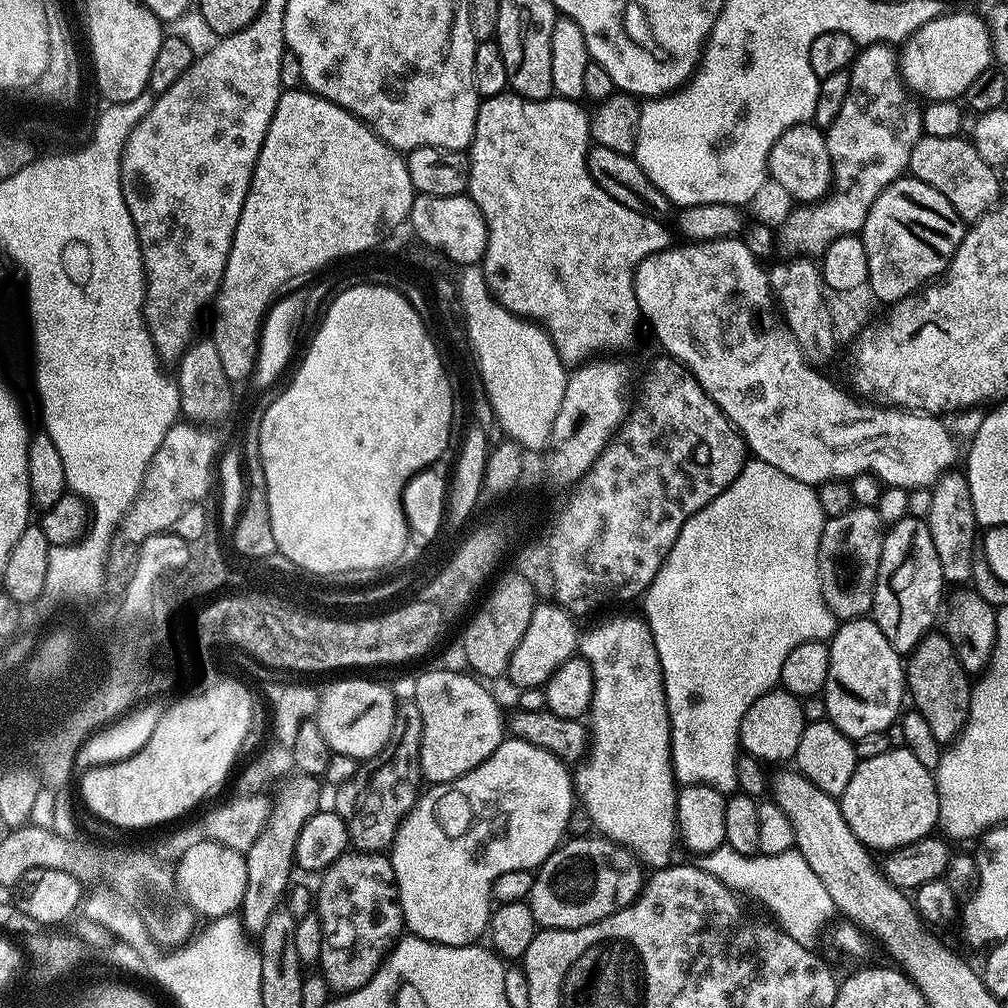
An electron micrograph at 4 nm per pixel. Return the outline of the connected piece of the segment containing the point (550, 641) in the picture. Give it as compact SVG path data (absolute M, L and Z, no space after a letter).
M537 603L534 614L530 614L530 626L526 626L526 634L522 634L522 642L514 650L508 663L506 676L517 686L522 688L539 688L547 684L548 679L578 652L578 627L574 621L573 613L567 608L555 603Z

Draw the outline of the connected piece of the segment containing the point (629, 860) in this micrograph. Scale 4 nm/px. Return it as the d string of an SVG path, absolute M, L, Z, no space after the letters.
M591 835L561 843L535 869L526 903L541 929L590 926L618 910L629 908L644 889L646 868L637 853L615 840Z

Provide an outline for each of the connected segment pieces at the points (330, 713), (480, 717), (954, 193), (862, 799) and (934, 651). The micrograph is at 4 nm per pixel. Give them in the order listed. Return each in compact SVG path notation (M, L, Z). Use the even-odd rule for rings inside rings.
M336 680L328 689L320 692L320 710L316 721L335 755L364 762L371 756L379 757L389 747L398 728L398 701L387 683L379 684L376 680Z
M432 668L429 672L415 677L417 696L414 703L422 714L420 770L423 779L429 785L446 784L454 779L462 778L468 771L474 770L480 763L486 762L506 739L505 713L492 697L491 691L487 687L484 689L485 685L475 675L464 672L451 672L448 668Z
M961 135L950 138L921 136L910 154L907 171L915 180L926 182L926 186L934 186L934 190L938 190L938 194L942 194L942 198L954 206L960 219L965 222L975 222L997 207L996 199L1000 196L997 169L982 162L971 139Z
M894 746L886 754L878 754L878 758L859 761L846 790L838 797L838 803L850 830L854 830L856 837L872 850L901 848L903 844L933 835L935 828L932 827L940 824L940 795L935 775L903 746Z
M943 634L925 636L919 647L907 657L907 695L911 703L912 700L916 703L913 704L915 711L920 712L922 718L926 718L930 731L942 746L951 745L963 732L964 724L968 720L973 687L970 674L964 669L962 662L958 662L954 646L950 646L947 636Z

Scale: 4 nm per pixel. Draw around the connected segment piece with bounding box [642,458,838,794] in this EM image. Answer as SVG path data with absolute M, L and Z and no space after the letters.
M755 458L749 459L743 470L738 474L738 478L734 478L734 482L730 482L730 486L726 490L722 490L722 494L718 494L718 498L710 501L705 508L698 510L698 514L694 514L680 528L678 538L674 542L674 546L668 551L668 556L662 562L662 566L658 570L658 574L654 578L654 582L649 586L647 592L643 593L644 612L643 619L648 622L648 629L654 640L658 662L660 663L661 676L664 679L664 702L668 707L668 721L670 722L670 730L672 731L672 771L676 774L676 779L681 785L685 784L708 784L711 788L725 794L732 794L737 791L736 786L736 763L742 754L740 746L740 727L742 726L742 718L746 718L746 710L750 710L750 706L754 706L754 702L758 702L758 698L762 698L762 694L773 691L780 684L780 675L782 674L782 666L786 662L786 658L790 655L790 650L794 650L794 646L802 646L802 642L810 642L811 640L831 641L832 635L835 634L838 621L833 612L826 606L826 602L822 598L822 590L820 589L820 575L818 574L818 546L820 545L820 535L824 529L825 514L822 506L818 502L818 494L813 485L806 482L798 482L798 478L790 478L790 474L782 474L782 470L774 470L774 466L770 466L766 462Z

